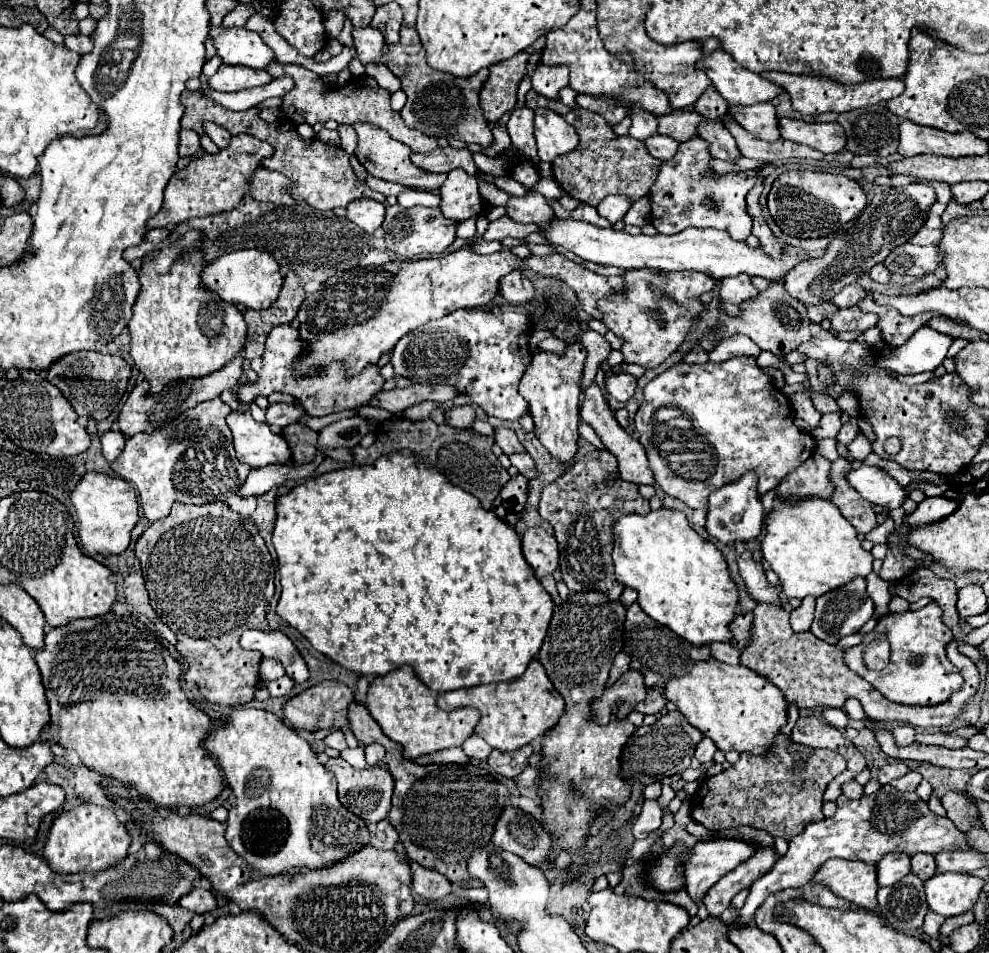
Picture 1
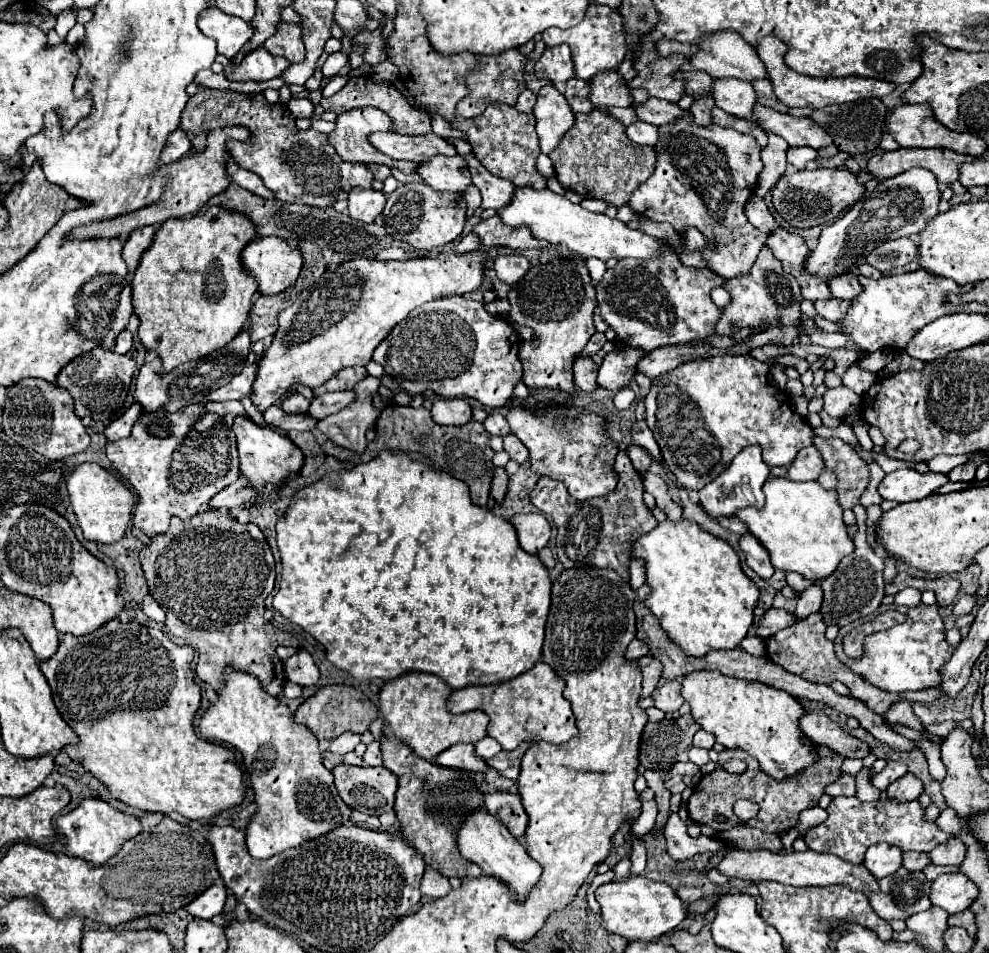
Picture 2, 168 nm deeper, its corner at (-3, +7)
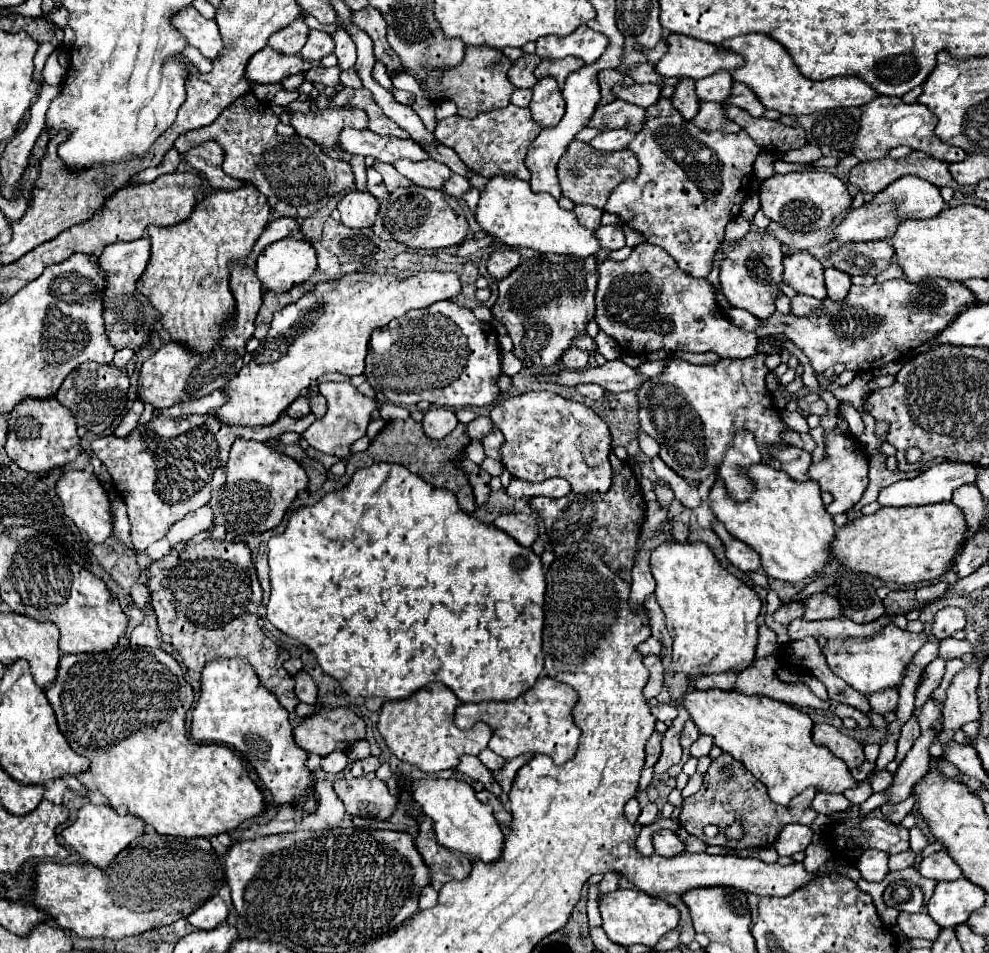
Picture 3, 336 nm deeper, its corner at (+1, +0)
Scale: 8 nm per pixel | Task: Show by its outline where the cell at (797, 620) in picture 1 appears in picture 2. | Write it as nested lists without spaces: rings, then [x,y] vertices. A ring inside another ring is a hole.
[[[814,583],[814,585],[810,585],[804,593],[800,593],[800,597],[798,597],[798,607],[796,607],[794,615],[796,615],[798,619],[806,619],[808,615],[816,613],[816,611],[820,609],[820,605],[822,605],[822,587],[820,587],[818,583]]]

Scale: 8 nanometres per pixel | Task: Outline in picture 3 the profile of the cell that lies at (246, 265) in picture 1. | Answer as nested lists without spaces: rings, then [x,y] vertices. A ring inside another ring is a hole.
[[[282,238],[278,242],[272,242],[262,250],[262,254],[256,260],[256,276],[262,282],[264,290],[272,292],[288,292],[292,286],[306,282],[316,270],[316,252],[314,248],[304,240],[288,240]]]

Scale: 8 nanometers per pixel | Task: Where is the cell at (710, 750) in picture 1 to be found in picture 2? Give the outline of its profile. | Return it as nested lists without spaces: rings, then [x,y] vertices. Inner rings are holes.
[[[700,729],[700,731],[694,735],[694,741],[692,741],[694,747],[702,747],[702,749],[712,749],[714,743],[716,743],[714,735],[708,733],[708,731],[704,731],[704,729]]]

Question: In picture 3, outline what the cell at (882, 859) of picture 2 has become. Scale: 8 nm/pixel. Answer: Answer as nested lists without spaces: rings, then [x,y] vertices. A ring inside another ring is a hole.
[[[864,850],[862,856],[856,862],[856,868],[860,870],[862,878],[868,882],[882,882],[886,878],[888,870],[888,854],[880,850]]]

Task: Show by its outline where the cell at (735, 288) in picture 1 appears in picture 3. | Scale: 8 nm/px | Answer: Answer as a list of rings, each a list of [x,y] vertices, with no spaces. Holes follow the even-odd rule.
[[[660,98],[660,100],[658,100],[654,106],[650,106],[646,112],[648,112],[648,114],[646,114],[646,116],[648,116],[648,118],[646,118],[646,130],[638,132],[636,138],[634,138],[634,142],[630,144],[630,150],[636,154],[636,158],[638,158],[638,162],[640,162],[640,174],[638,174],[636,180],[626,180],[626,182],[618,184],[616,190],[612,190],[612,194],[610,194],[608,202],[606,202],[606,212],[612,212],[612,214],[620,216],[624,224],[630,224],[630,226],[636,228],[638,232],[642,232],[642,236],[644,236],[650,244],[656,244],[656,246],[664,248],[670,256],[676,258],[678,266],[680,266],[686,274],[690,274],[690,276],[694,276],[694,278],[706,278],[706,276],[710,274],[710,268],[712,268],[712,256],[714,256],[716,248],[718,248],[718,246],[722,244],[722,240],[724,240],[724,228],[726,228],[726,224],[728,224],[730,220],[738,218],[740,206],[742,206],[742,202],[748,198],[748,188],[750,188],[750,180],[752,180],[752,164],[754,164],[756,156],[760,154],[760,148],[758,148],[758,144],[756,144],[746,132],[742,132],[742,134],[722,134],[722,132],[704,132],[704,130],[698,130],[692,122],[688,122],[686,118],[682,118],[682,114],[672,106],[672,102],[670,102],[668,98]]]

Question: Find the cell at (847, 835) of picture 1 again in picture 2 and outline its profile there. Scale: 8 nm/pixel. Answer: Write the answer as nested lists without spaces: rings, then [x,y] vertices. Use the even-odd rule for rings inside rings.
[[[834,797],[828,805],[826,823],[810,829],[804,837],[806,845],[818,853],[832,853],[850,863],[862,863],[870,845],[886,841],[902,851],[932,851],[936,845],[950,839],[934,823],[924,823],[924,809],[918,801],[896,803],[892,799],[878,799],[874,803],[862,803],[858,797]]]

